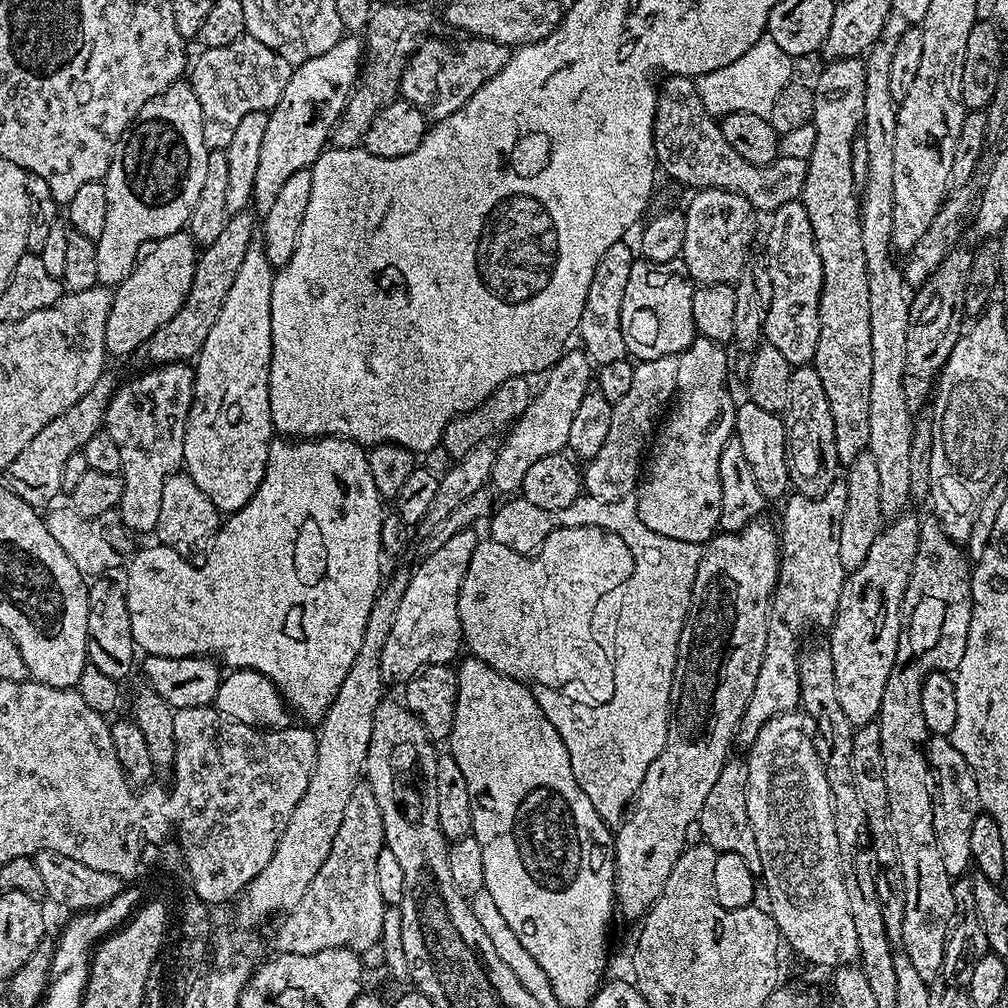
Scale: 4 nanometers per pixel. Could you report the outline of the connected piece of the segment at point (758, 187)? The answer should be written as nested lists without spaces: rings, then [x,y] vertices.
[[[668,76],[665,79],[665,84],[661,83],[658,88],[659,96],[656,102],[655,110],[655,126],[652,127],[652,141],[654,142],[655,156],[657,167],[664,173],[664,171],[674,180],[680,184],[692,187],[692,190],[699,190],[701,188],[720,188],[730,190],[731,192],[742,194],[748,202],[750,202],[752,208],[759,213],[765,212],[765,214],[771,214],[776,212],[779,206],[784,206],[787,202],[792,202],[799,199],[803,195],[806,170],[808,169],[807,160],[800,158],[792,158],[780,155],[776,158],[775,162],[767,164],[764,167],[754,166],[752,163],[747,162],[746,158],[743,158],[742,155],[738,154],[734,150],[730,142],[726,141],[726,138],[723,137],[719,121],[712,115],[709,111],[706,110],[705,103],[700,100],[700,95],[696,89],[695,83],[687,76]]]

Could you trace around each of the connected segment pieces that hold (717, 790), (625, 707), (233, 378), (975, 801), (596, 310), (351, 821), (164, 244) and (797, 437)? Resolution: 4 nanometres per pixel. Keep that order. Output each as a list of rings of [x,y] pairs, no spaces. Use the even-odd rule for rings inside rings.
[[[730,758],[722,766],[722,774],[718,774],[718,779],[714,781],[714,787],[710,789],[706,802],[702,802],[699,821],[704,835],[703,843],[716,849],[717,853],[738,854],[752,873],[756,874],[760,872],[760,855],[758,854],[758,842],[754,838],[754,830],[750,826],[749,786],[750,774],[747,763],[743,759]]]
[[[582,494],[566,510],[541,510],[534,502],[523,498],[508,498],[504,505],[497,507],[487,521],[487,535],[494,542],[512,548],[515,552],[532,554],[539,549],[547,536],[556,528],[578,528],[591,526],[605,528],[607,532],[618,534],[628,547],[628,555],[632,563],[632,576],[628,580],[627,595],[640,600],[640,640],[633,644],[616,644],[616,669],[614,670],[614,694],[610,702],[605,704],[576,704],[566,699],[557,688],[536,686],[531,689],[532,699],[538,702],[540,713],[546,714],[558,730],[562,742],[566,746],[566,754],[570,754],[570,766],[574,770],[574,778],[582,790],[586,790],[586,798],[594,805],[594,810],[609,826],[616,826],[625,819],[630,805],[640,792],[642,782],[646,778],[646,770],[650,770],[650,762],[662,754],[664,743],[668,737],[668,718],[672,706],[672,679],[676,669],[678,642],[688,617],[688,607],[692,601],[692,587],[698,570],[698,562],[702,551],[701,545],[694,542],[682,542],[678,538],[666,538],[662,534],[654,534],[654,530],[646,527],[636,513],[635,495],[622,498],[618,502],[598,502],[598,498]]]
[[[253,242],[246,250],[246,258],[242,258],[242,266],[238,275],[230,285],[230,294],[226,294],[226,302],[222,302],[222,310],[218,313],[214,326],[210,326],[210,334],[206,334],[206,342],[202,342],[199,356],[194,360],[194,386],[192,387],[192,405],[188,411],[188,423],[184,425],[184,463],[183,467],[188,477],[214,502],[217,512],[231,514],[244,508],[250,502],[252,495],[258,490],[258,486],[264,477],[266,462],[268,461],[268,447],[274,439],[274,429],[270,418],[270,362],[272,361],[272,327],[270,326],[270,294],[272,293],[272,278],[274,269],[272,263],[266,258],[264,245],[260,242]]]
[[[946,736],[928,737],[928,770],[932,774],[932,805],[934,806],[934,838],[938,842],[938,850],[942,850],[942,866],[946,866],[948,875],[960,878],[973,863],[970,850],[970,832],[973,829],[974,820],[982,813],[980,795],[978,794],[978,782],[972,773],[972,767],[962,758],[955,743]]]
[[[628,242],[610,246],[610,250],[602,254],[602,262],[598,262],[594,278],[590,278],[590,290],[586,290],[586,306],[582,306],[578,340],[584,343],[581,344],[583,351],[588,353],[588,359],[593,365],[618,362],[628,356],[626,338],[622,334],[622,294],[626,290],[627,280],[630,279],[633,259],[634,248]]]
[[[366,782],[356,784],[326,862],[310,882],[301,901],[279,921],[278,932],[288,932],[288,928],[296,928],[296,924],[304,924],[304,928],[308,928],[308,932],[300,936],[304,944],[324,944],[324,950],[377,947],[383,934],[386,905],[379,893],[375,864],[385,846],[382,814],[373,791]],[[320,932],[324,932],[324,940],[316,940]],[[308,936],[312,936],[312,940],[308,940]]]
[[[181,230],[166,238],[155,241],[154,246],[139,257],[132,273],[115,285],[112,293],[110,314],[106,318],[105,353],[112,356],[128,356],[135,353],[178,310],[184,305],[190,282],[194,282],[198,245],[187,231]],[[148,252],[148,253],[147,253]]]
[[[796,366],[790,374],[790,398],[782,413],[786,434],[786,458],[788,482],[799,495],[818,498],[830,490],[838,478],[836,468],[841,467],[834,450],[834,418],[830,414],[830,402],[826,402],[826,390],[822,390],[822,378],[818,378],[815,366]]]

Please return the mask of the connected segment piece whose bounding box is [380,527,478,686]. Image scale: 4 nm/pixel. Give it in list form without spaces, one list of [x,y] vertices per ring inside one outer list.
[[[470,527],[451,535],[446,542],[436,544],[433,552],[416,569],[411,569],[406,594],[402,594],[402,603],[398,605],[390,638],[386,638],[386,646],[382,646],[380,665],[385,685],[403,686],[428,665],[451,665],[461,655],[458,594],[462,578],[466,578],[466,566],[470,566],[470,558],[474,558],[478,543],[476,531],[475,527]]]

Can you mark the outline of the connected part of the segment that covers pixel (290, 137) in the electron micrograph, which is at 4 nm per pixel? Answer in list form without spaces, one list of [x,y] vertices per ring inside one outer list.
[[[344,34],[339,42],[318,57],[293,67],[292,76],[282,90],[282,98],[268,112],[266,134],[262,134],[262,151],[258,157],[258,171],[254,177],[252,204],[257,213],[270,210],[280,187],[290,174],[311,168],[329,143],[332,127],[348,107],[348,97],[360,78],[362,40],[356,34]]]

